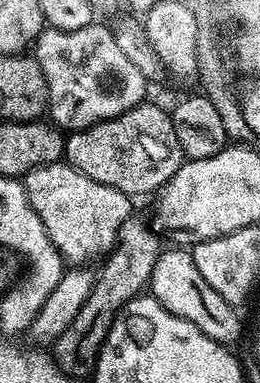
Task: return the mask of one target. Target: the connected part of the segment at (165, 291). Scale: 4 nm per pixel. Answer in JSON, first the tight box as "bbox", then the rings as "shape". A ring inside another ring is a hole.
{"bbox":[149,247,243,346],"shape":[[[169,247],[160,253],[157,267],[153,267],[153,275],[149,282],[150,296],[159,300],[161,307],[165,307],[165,311],[193,323],[193,327],[197,327],[201,331],[205,331],[205,335],[209,335],[209,339],[230,346],[231,341],[237,340],[243,333],[243,325],[239,322],[240,310],[236,306],[229,304],[225,299],[221,299],[221,295],[217,295],[217,291],[213,291],[213,287],[209,287],[209,283],[205,283],[201,271],[197,271],[197,263],[193,263],[193,255],[190,251],[186,248],[183,249],[183,247],[175,248],[179,249]]]}

